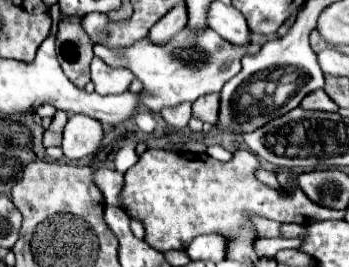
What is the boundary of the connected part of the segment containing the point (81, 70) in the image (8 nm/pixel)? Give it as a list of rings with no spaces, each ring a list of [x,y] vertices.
[[[72,16],[58,24],[56,52],[58,52],[58,62],[64,70],[64,74],[78,88],[84,88],[86,82],[90,82],[90,62],[92,62],[94,54],[92,54],[90,38],[84,32],[80,22],[82,20],[76,20]]]

